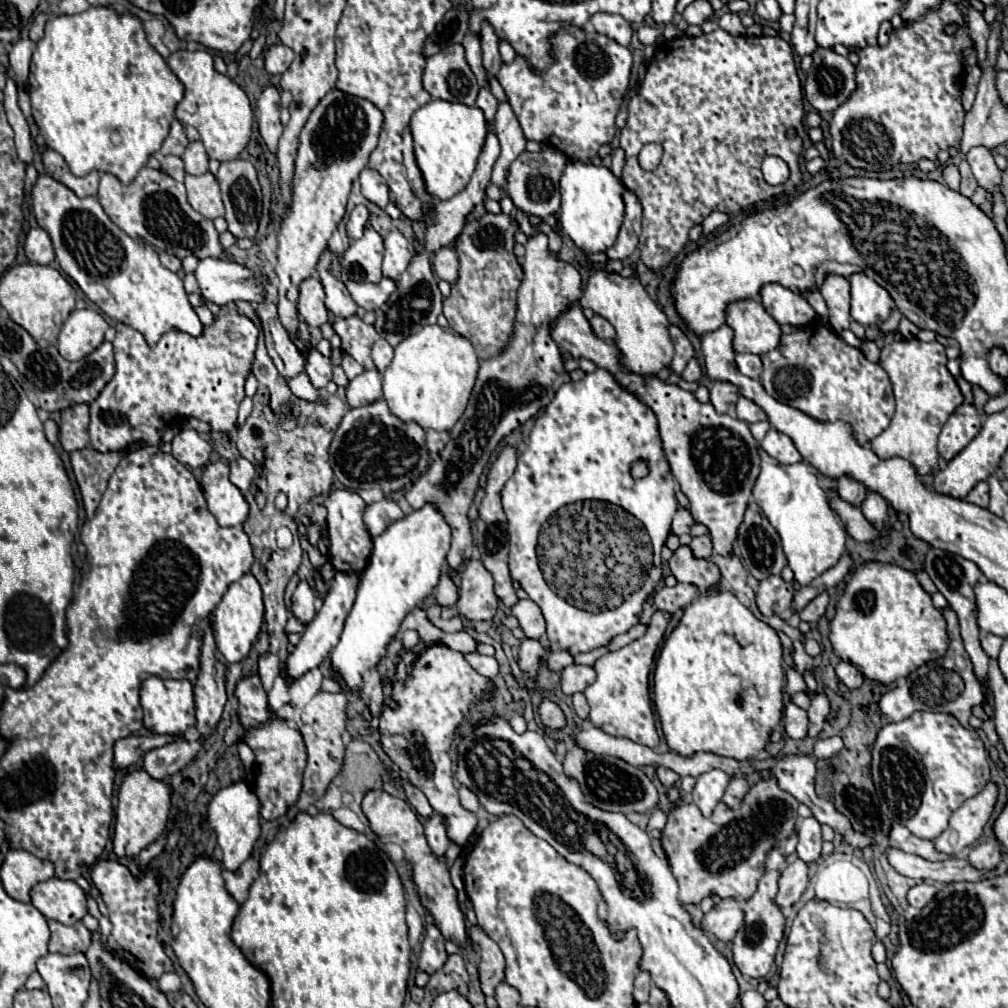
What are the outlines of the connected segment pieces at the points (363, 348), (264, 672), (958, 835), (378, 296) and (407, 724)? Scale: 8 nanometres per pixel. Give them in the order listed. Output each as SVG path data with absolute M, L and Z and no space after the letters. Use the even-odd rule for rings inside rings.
M351 315L345 319L335 319L333 329L341 337L341 349L349 353L355 361L359 361L365 369L371 369L371 347L379 339L373 325L367 325L359 317Z
M265 653L259 657L259 677L265 691L273 687L273 681L279 677L279 673L281 673L281 661L275 653Z
M989 781L975 797L969 797L951 815L949 829L935 839L935 847L947 855L955 855L963 847L973 845L983 835L983 827L993 815L997 797L999 789L993 781Z
M381 279L379 283L353 283L353 281L347 281L345 283L351 297L355 299L355 303L359 307L363 307L365 311L375 311L377 307L381 307L389 297L391 293L397 289L397 281L393 279Z
M433 645L417 655L413 673L407 681L393 685L393 699L399 703L399 709L387 709L379 723L385 753L403 773L407 773L409 781L427 795L433 811L443 817L449 841L461 847L473 835L477 817L459 803L459 793L453 787L449 747L453 743L455 727L465 717L469 705L477 697L487 695L491 687L491 681L475 673L459 651L445 645Z

